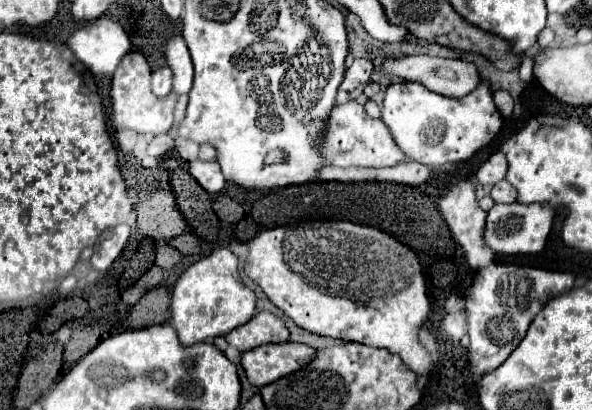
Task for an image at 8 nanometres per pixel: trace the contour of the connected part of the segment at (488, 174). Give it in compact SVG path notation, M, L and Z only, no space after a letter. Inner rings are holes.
M495 152L477 172L477 180L485 186L485 184L497 184L505 178L507 172L507 160L505 156L501 156L501 152Z

